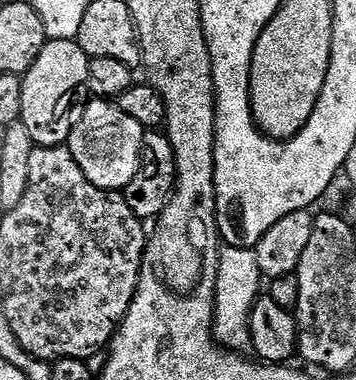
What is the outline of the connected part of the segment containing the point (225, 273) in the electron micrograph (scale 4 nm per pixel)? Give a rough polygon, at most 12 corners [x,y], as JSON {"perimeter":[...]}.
{"perimeter":[[222,247],[213,335],[252,349],[249,315],[262,292],[256,251]]}

